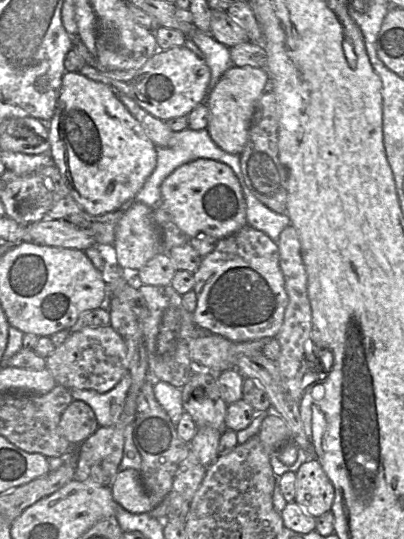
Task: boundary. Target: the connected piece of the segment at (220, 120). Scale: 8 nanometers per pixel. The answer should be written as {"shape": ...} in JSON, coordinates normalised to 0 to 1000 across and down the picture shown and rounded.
{"shape":[[[574,122],[545,145],[515,186],[517,228],[512,241],[540,273],[569,286],[594,288],[611,265],[634,191],[653,174],[666,147],[656,126]]]}

